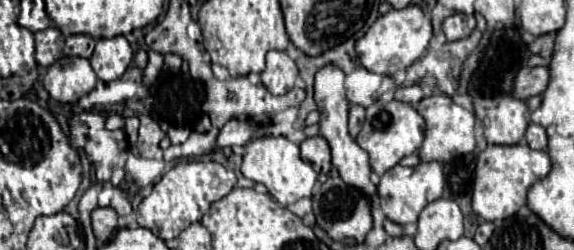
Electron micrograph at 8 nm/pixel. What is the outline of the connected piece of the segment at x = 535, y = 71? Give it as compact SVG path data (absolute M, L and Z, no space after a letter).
M522 67L514 79L514 97L524 101L532 95L540 95L546 89L548 79L546 67Z

